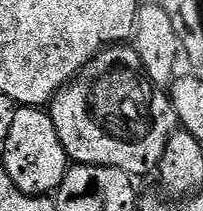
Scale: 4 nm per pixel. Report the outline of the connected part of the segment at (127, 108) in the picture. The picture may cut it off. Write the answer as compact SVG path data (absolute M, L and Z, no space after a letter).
M127 43L102 49L65 88L56 93L49 103L49 112L53 127L57 127L57 135L72 162L113 167L135 179L158 170L161 155L165 155L165 143L169 143L176 129L180 128L170 96L151 82L137 51Z

